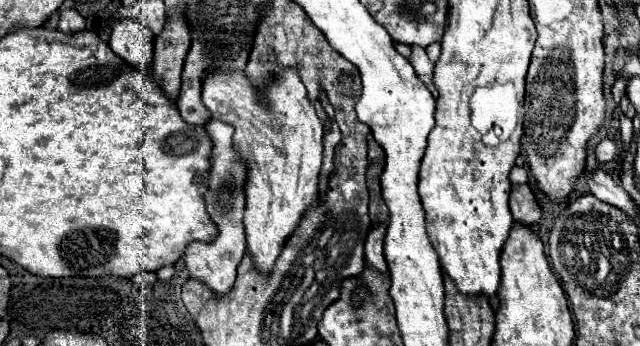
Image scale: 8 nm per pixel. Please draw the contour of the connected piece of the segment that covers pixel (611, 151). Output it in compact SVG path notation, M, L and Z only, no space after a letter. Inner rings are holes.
M602 139L596 147L596 157L600 163L606 163L606 161L612 161L612 159L618 159L622 153L622 147L620 143L612 141L612 139Z

